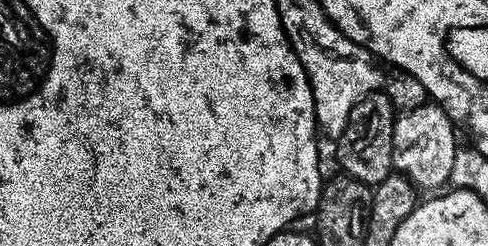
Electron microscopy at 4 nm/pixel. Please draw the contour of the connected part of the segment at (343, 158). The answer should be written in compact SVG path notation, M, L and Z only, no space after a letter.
M385 90L373 91L356 101L356 105L352 105L352 113L348 113L348 125L344 125L344 133L336 141L338 163L342 166L339 168L367 185L384 181L384 177L391 175L394 165L392 133L395 118L396 112L388 101Z

